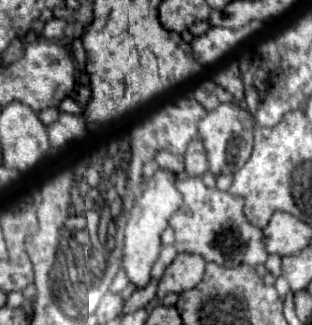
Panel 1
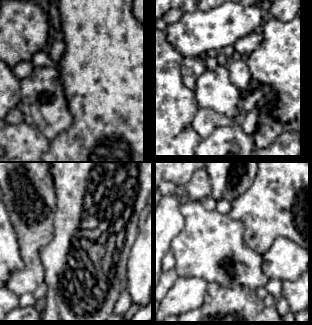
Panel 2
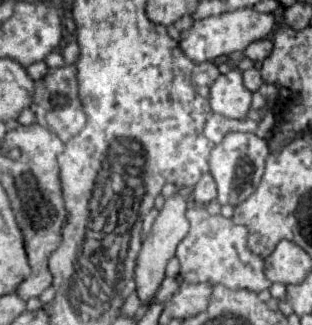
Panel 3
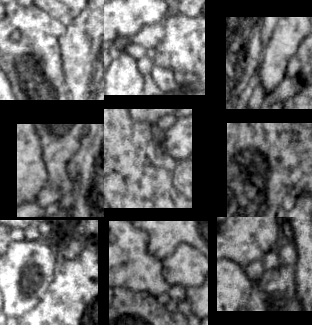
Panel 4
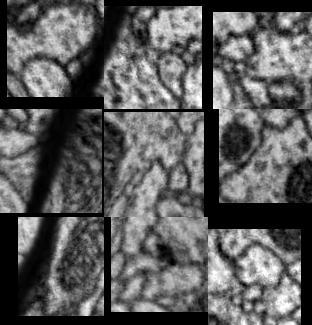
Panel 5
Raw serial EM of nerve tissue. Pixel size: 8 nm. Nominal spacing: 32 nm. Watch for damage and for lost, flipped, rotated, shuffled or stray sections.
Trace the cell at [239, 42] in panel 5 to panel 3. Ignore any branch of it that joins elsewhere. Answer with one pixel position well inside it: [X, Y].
[258, 51]

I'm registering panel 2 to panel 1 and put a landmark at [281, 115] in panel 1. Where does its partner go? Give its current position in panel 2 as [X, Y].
[276, 138]

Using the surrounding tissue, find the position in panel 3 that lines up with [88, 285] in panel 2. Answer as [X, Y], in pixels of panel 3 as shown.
[94, 291]

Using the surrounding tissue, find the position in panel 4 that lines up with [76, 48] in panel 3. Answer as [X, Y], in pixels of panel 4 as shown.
[292, 250]

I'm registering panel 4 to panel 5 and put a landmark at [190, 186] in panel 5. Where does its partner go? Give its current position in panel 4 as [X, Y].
[5, 307]

